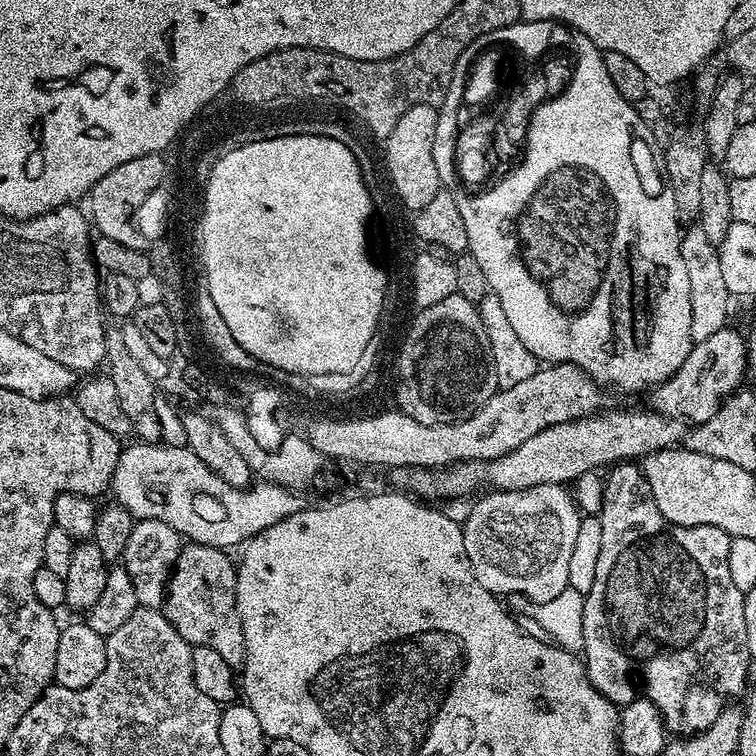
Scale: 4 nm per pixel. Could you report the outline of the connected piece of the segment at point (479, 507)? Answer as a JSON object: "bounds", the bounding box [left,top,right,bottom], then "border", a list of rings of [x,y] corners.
{"bounds":[462,484,582,604],"border":[[[539,484],[526,490],[492,490],[484,495],[488,496],[469,507],[468,517],[462,522],[466,554],[478,582],[501,597],[522,596],[533,604],[558,598],[558,594],[570,586],[570,553],[574,551],[574,542],[578,539],[582,515],[571,491],[562,484]]]}

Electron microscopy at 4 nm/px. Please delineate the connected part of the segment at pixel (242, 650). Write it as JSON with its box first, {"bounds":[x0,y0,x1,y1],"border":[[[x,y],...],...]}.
{"bounds":[162,543,246,666],"border":[[[185,543],[180,550],[180,557],[172,575],[168,578],[168,590],[164,593],[162,611],[164,617],[182,634],[187,644],[193,646],[210,646],[210,650],[226,658],[233,666],[239,665],[246,658],[246,634],[242,634],[242,618],[236,605],[236,570],[237,565],[229,553],[222,548],[205,544]]]}

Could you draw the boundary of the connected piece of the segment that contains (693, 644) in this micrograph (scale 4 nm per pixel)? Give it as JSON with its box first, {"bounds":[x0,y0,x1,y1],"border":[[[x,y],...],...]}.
{"bounds":[582,462,749,737],"border":[[[621,462],[611,469],[612,472],[604,480],[602,506],[598,513],[602,522],[602,550],[598,550],[598,567],[594,570],[594,582],[590,590],[584,593],[584,609],[582,610],[582,634],[584,646],[582,656],[584,667],[591,681],[610,703],[617,706],[629,704],[630,701],[641,696],[645,700],[654,702],[658,706],[661,718],[664,719],[665,729],[677,737],[694,736],[706,729],[722,714],[731,696],[743,697],[746,685],[749,683],[748,647],[746,646],[746,610],[744,609],[744,593],[734,586],[730,579],[730,542],[726,530],[716,525],[675,525],[663,517],[658,510],[655,496],[651,493],[649,482],[644,477],[641,465],[636,462]]]}

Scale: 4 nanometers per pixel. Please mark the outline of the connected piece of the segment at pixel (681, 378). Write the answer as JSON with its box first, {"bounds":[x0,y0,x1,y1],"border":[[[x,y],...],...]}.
{"bounds":[651,326,747,425],"border":[[[726,326],[702,342],[693,345],[686,361],[667,379],[651,391],[651,407],[664,416],[697,425],[717,413],[725,398],[737,391],[747,373],[747,343],[745,337]]]}

